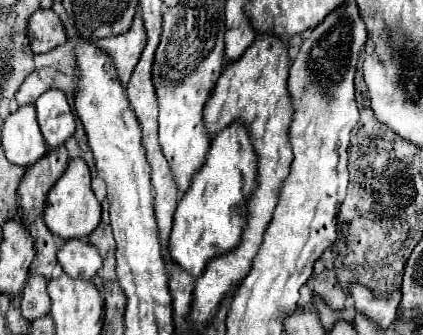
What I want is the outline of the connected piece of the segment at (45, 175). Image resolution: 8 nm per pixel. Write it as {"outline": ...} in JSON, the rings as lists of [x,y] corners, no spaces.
{"outline":[[[61,146],[57,150],[51,150],[47,156],[43,156],[39,162],[35,162],[31,168],[25,170],[25,176],[19,184],[17,196],[21,206],[21,224],[31,232],[35,216],[41,216],[45,210],[47,194],[51,186],[61,178],[61,174],[67,168],[67,150]]]}

